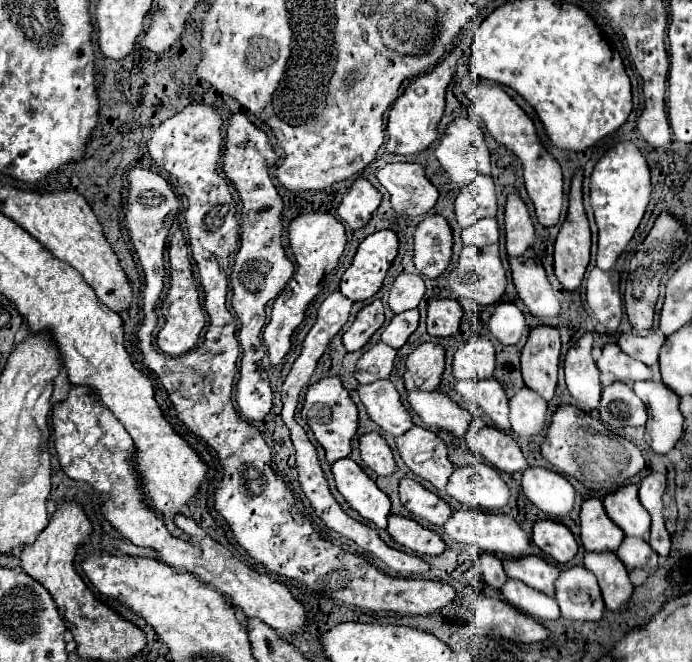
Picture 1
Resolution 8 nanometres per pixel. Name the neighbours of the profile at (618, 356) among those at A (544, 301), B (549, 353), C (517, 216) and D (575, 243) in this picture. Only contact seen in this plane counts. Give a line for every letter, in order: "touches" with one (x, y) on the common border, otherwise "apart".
A: apart
B: apart
C: apart
D: apart

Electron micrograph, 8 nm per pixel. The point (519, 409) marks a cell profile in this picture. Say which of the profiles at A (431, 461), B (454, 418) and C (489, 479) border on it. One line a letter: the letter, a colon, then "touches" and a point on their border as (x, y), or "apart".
A: apart
B: apart
C: apart

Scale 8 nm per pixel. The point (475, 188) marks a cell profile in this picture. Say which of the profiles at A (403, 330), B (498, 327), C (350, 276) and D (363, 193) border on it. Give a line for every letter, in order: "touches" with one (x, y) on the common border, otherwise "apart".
A: apart
B: apart
C: apart
D: apart

